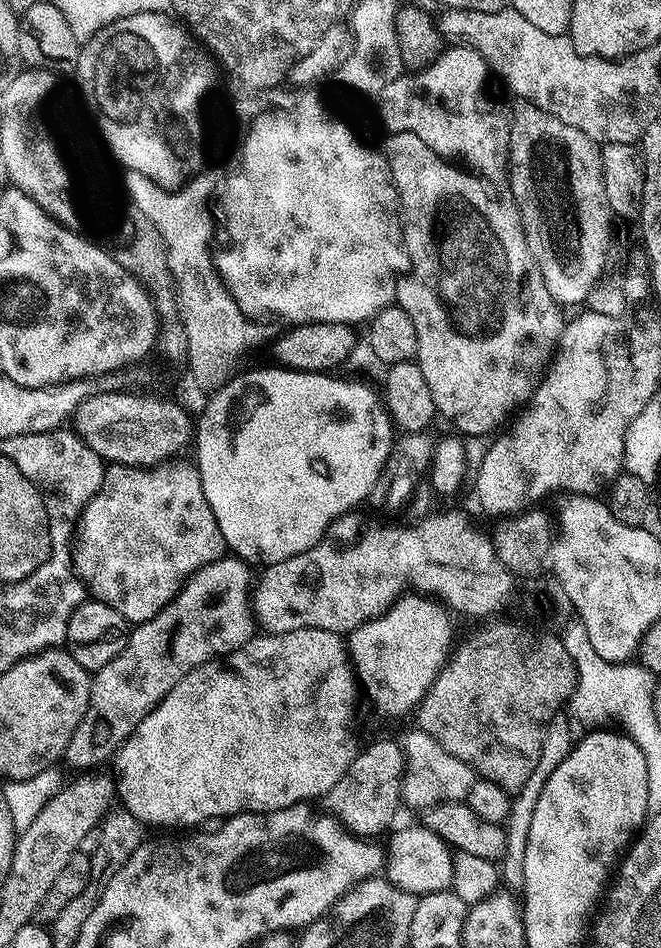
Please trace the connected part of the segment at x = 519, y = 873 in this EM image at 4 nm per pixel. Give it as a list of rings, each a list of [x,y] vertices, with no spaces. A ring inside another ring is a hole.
[[[558,714],[548,723],[542,742],[542,754],[538,754],[538,766],[534,766],[530,778],[526,778],[526,782],[522,782],[519,792],[512,796],[512,810],[504,828],[506,854],[503,860],[499,861],[498,867],[503,887],[513,894],[523,893],[526,886],[526,870],[524,869],[526,842],[530,838],[530,821],[534,818],[534,806],[538,806],[538,797],[542,795],[542,786],[546,786],[550,774],[554,774],[554,770],[558,770],[558,766],[562,766],[566,754],[570,754],[574,743],[571,727],[573,728],[573,725],[570,723],[569,717],[564,714]]]

